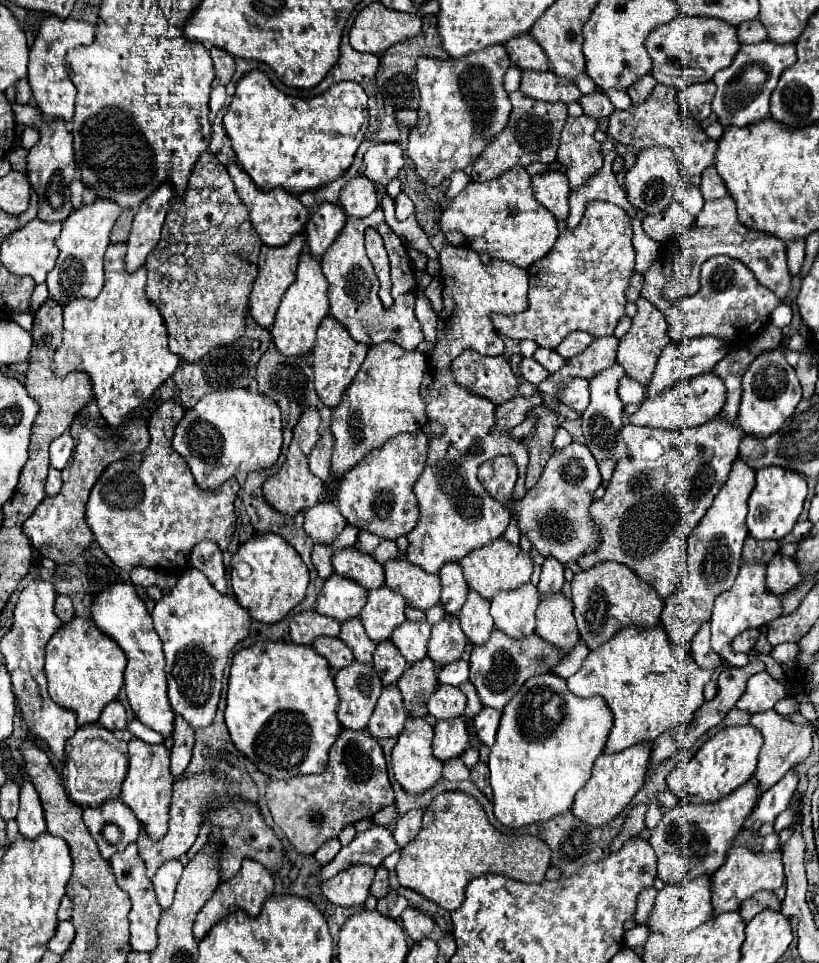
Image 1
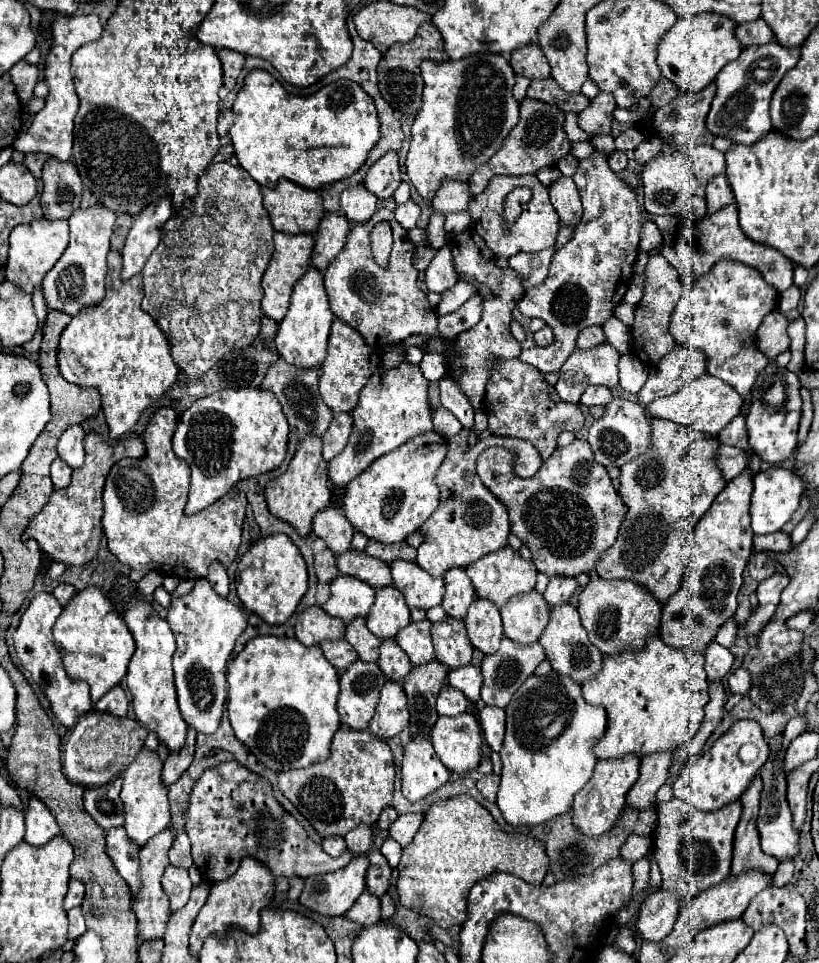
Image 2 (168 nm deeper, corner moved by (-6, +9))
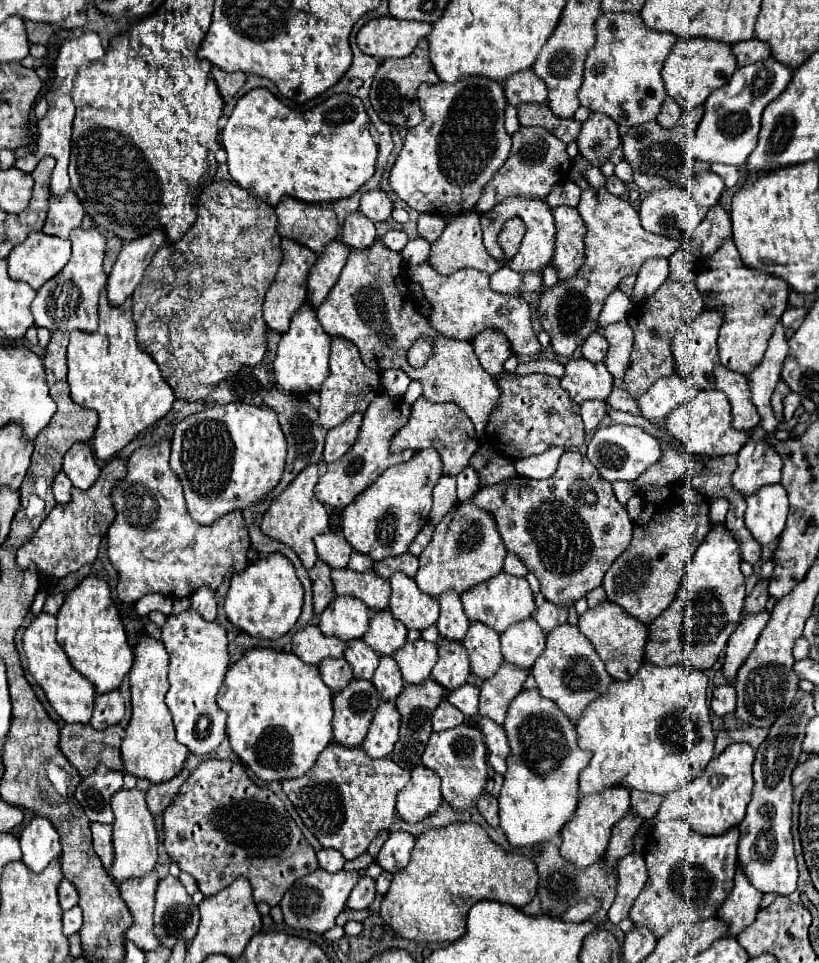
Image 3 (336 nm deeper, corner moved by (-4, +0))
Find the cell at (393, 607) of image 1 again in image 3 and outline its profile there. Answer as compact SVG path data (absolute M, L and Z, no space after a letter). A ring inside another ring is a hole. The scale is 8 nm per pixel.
M389 609L375 611L363 641L379 655L393 655L407 641L407 627L397 621Z

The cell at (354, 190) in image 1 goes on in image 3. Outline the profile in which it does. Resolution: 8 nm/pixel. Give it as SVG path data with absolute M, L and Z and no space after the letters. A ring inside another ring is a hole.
M361 211L349 213L343 221L343 237L341 241L355 249L365 249L375 241L375 225Z

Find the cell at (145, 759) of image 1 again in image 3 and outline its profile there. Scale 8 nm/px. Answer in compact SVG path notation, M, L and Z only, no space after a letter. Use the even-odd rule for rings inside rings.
M133 787L133 789L121 789L113 795L111 807L115 813L113 821L113 847L115 847L115 859L113 859L113 871L109 875L117 881L123 883L125 879L131 877L143 877L153 871L157 863L157 825L155 819L147 807L145 801L145 791Z

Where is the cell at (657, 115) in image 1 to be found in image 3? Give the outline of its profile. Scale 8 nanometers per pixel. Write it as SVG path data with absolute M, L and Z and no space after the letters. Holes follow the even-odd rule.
M709 169L695 173L695 193L693 193L693 197L695 197L697 205L711 207L713 203L719 201L723 189L725 189L725 183L717 173L713 173Z

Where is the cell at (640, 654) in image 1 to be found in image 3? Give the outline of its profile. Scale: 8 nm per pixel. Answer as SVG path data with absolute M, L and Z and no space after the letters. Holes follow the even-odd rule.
M645 661L643 667L631 679L613 679L607 693L589 703L581 719L577 721L581 749L593 751L589 765L579 775L579 793L597 793L605 787L611 787L613 783L619 783L631 789L665 795L699 777L713 757L715 743L705 693L707 677L697 669L687 669L683 665L661 667Z

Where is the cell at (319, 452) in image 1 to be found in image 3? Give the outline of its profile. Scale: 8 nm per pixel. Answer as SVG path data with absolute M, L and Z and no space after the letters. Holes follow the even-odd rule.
M353 413L349 415L349 419L345 419L339 427L329 429L327 437L325 437L325 451L323 451L323 461L325 465L341 459L355 443L357 435L359 435L359 427L361 427L361 413Z

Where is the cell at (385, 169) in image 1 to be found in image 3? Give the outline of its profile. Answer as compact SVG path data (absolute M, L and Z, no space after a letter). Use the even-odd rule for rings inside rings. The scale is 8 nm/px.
M371 189L361 195L361 207L359 211L369 217L371 221L385 221L391 217L393 211L393 201L387 197L385 191L381 189Z

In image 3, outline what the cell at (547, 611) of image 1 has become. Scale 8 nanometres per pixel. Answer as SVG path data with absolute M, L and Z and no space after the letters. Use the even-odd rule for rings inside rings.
M569 623L555 627L547 635L547 645L533 665L533 677L541 695L553 699L561 711L565 711L565 715L573 717L573 721L581 717L581 711L587 707L587 703L607 691L607 683L611 681L611 675L607 673L593 645L583 637L579 627L573 627Z

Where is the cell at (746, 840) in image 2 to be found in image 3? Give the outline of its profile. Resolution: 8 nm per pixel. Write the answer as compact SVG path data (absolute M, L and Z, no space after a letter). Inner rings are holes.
M737 865L733 889L725 897L721 909L717 911L717 915L725 915L725 919L729 919L729 923L733 923L733 931L729 933L729 937L735 937L741 929L745 929L749 923L753 923L753 919L759 911L761 897L763 897L763 893L757 891L749 883L749 877L745 875L743 867Z

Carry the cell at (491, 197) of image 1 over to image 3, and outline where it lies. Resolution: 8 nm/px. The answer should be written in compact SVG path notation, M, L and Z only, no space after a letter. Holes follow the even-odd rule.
M509 197L509 199L503 199L501 203L497 203L491 211L483 213L481 215L481 229L483 229L483 241L485 241L485 249L489 251L491 257L495 257L497 261L503 259L503 253L501 253L501 247L497 247L497 233L501 231L503 223L511 217L519 215L525 223L525 237L523 237L523 243L517 251L517 255L507 263L513 271L521 273L521 271L541 271L553 257L553 251L555 251L555 225L553 225L553 215L551 215L551 209L549 205L543 201L543 199L525 199L525 197Z

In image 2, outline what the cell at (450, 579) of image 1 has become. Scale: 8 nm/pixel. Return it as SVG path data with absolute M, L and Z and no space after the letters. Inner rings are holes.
M451 568L445 576L445 594L443 594L443 610L451 618L463 620L467 614L467 608L475 600L475 592L471 586L471 580L467 578L463 568Z

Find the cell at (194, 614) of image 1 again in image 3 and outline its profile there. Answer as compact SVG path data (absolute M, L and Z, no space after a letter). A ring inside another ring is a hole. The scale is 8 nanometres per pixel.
M183 611L177 615L169 615L161 633L161 639L169 651L169 691L167 691L167 707L171 709L177 741L187 745L187 749L195 755L205 755L213 751L225 739L225 711L217 705L217 693L223 685L223 677L229 669L229 641L227 629L217 621L205 621L197 611ZM207 719L209 725L205 733L199 731L199 721Z

